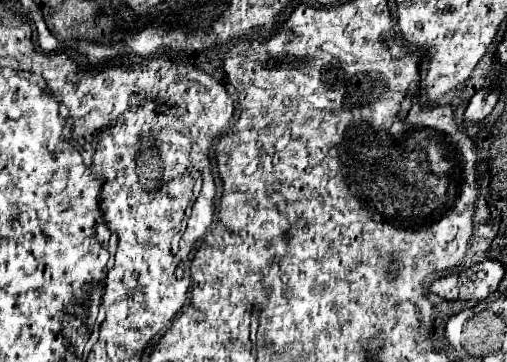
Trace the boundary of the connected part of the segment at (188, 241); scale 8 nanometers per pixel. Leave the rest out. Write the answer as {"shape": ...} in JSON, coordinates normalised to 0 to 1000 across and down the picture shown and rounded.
{"shape":[[[422,497],[400,503],[396,530],[383,558],[377,594],[369,608],[367,635],[355,663],[353,693],[357,699],[353,710],[363,702],[363,710],[357,713],[359,724],[371,718],[385,671],[398,660],[418,627],[424,536]]]}

